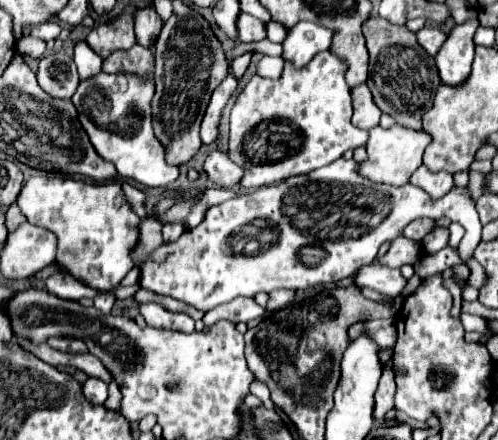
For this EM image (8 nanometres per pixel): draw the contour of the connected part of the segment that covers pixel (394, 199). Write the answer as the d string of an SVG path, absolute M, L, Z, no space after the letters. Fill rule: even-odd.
M338 158L324 168L292 176L280 184L262 186L250 194L212 206L198 228L186 230L172 244L162 244L140 264L140 286L158 296L168 296L208 312L238 296L254 296L274 288L306 290L316 284L334 284L352 276L360 266L372 264L380 244L394 240L412 220L424 216L446 216L462 224L466 236L458 252L464 262L472 256L480 242L480 220L468 188L454 186L446 196L434 200L412 184L396 188L370 182L358 174L356 160ZM326 214L346 214L354 218L346 220L346 230L344 226L336 230L330 226L324 228L322 216ZM242 238L246 238L246 244L268 246L266 250L244 254Z

